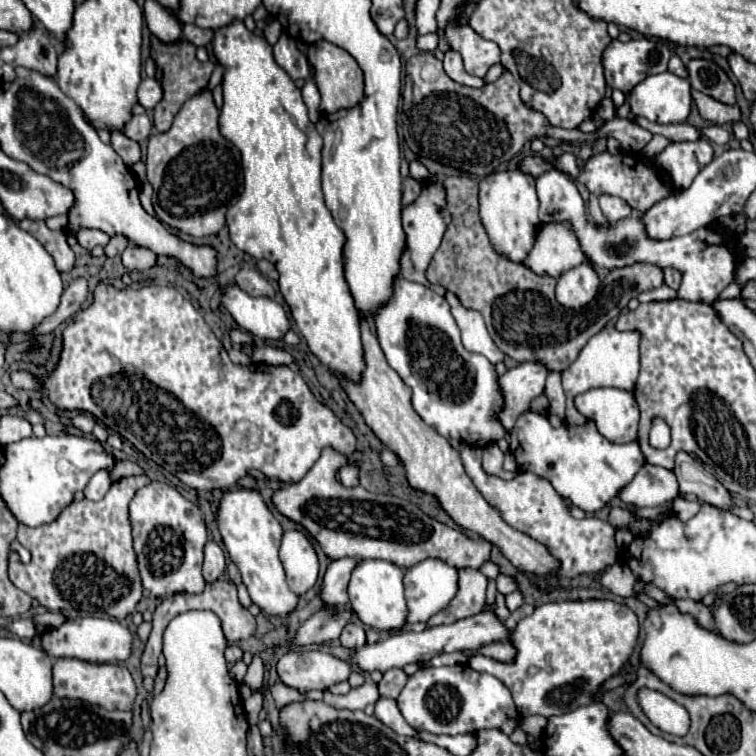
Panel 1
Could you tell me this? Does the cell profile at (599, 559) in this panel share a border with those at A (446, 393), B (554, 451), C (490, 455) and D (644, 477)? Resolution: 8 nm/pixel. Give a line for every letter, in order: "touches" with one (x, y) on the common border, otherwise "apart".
A: touches (473, 445)
B: touches (549, 483)
C: touches (493, 475)
D: apart

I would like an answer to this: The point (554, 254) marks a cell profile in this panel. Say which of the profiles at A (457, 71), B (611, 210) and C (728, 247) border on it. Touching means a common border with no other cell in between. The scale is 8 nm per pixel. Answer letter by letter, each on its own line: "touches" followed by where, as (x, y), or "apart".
A: apart
B: apart
C: touches (573, 235)

